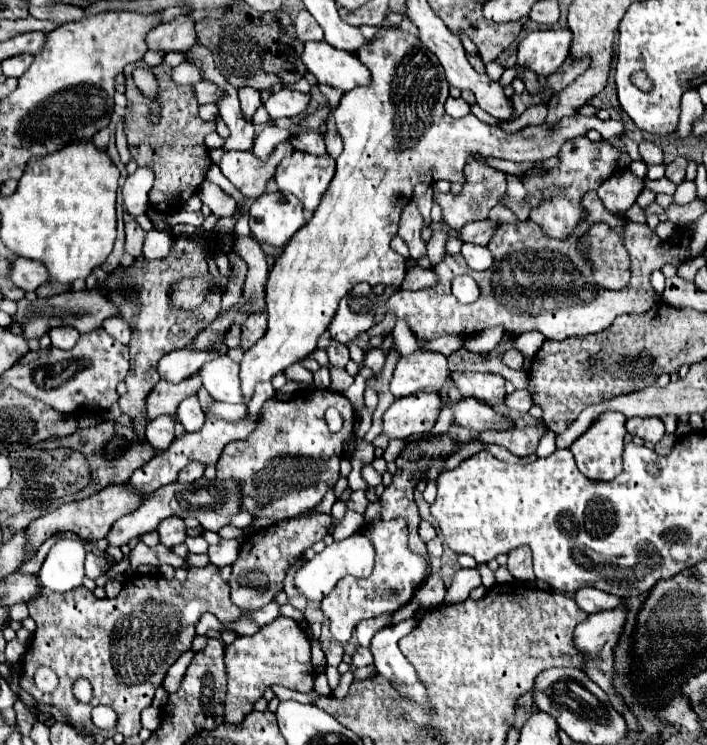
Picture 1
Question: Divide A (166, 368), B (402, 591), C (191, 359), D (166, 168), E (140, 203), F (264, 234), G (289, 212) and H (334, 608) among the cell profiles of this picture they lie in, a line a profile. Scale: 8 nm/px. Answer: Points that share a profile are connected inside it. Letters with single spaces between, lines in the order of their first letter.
A C
B H
D
E
F G

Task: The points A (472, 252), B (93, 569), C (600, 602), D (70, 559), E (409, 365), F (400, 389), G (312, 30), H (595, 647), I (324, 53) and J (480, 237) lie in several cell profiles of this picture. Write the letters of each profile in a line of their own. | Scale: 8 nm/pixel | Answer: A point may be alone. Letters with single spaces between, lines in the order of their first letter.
A
B
C
D
E F
G
H
I
J

